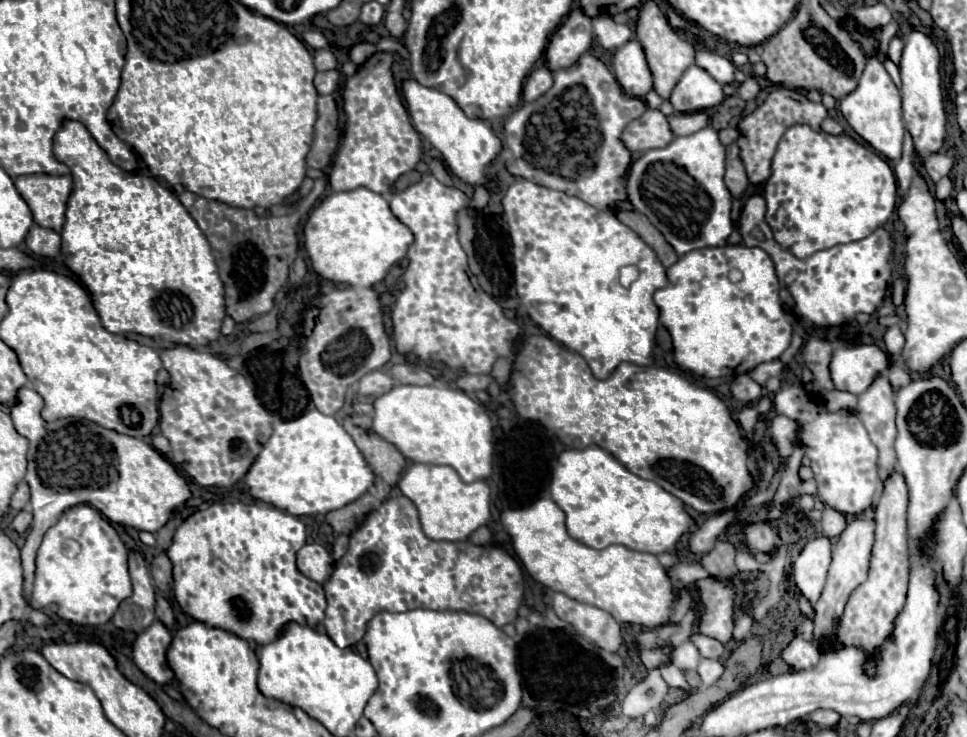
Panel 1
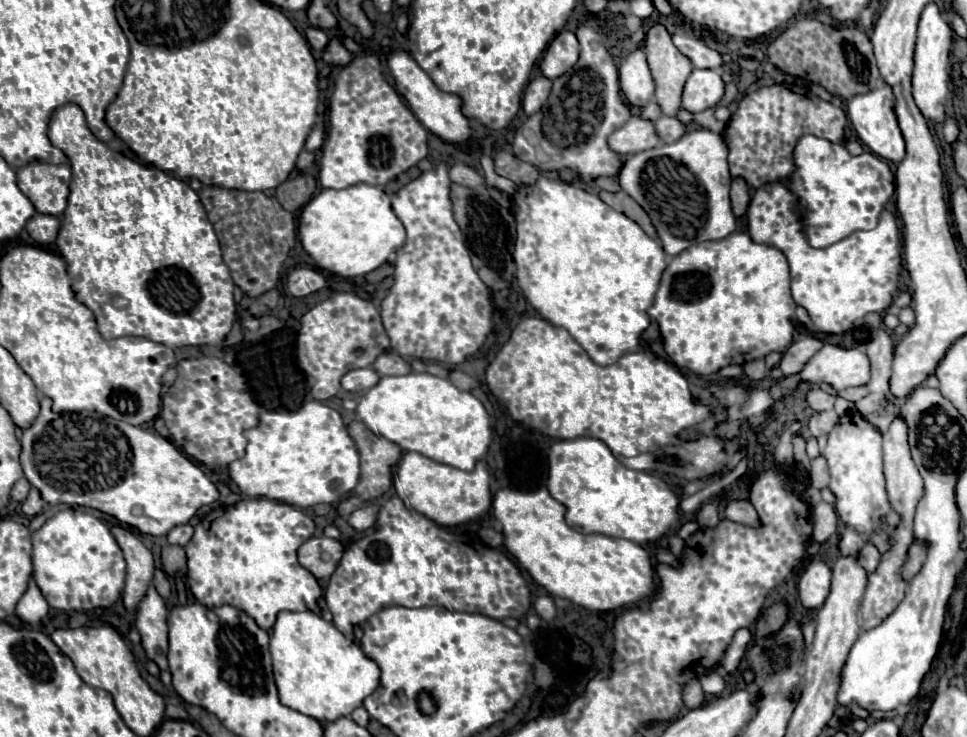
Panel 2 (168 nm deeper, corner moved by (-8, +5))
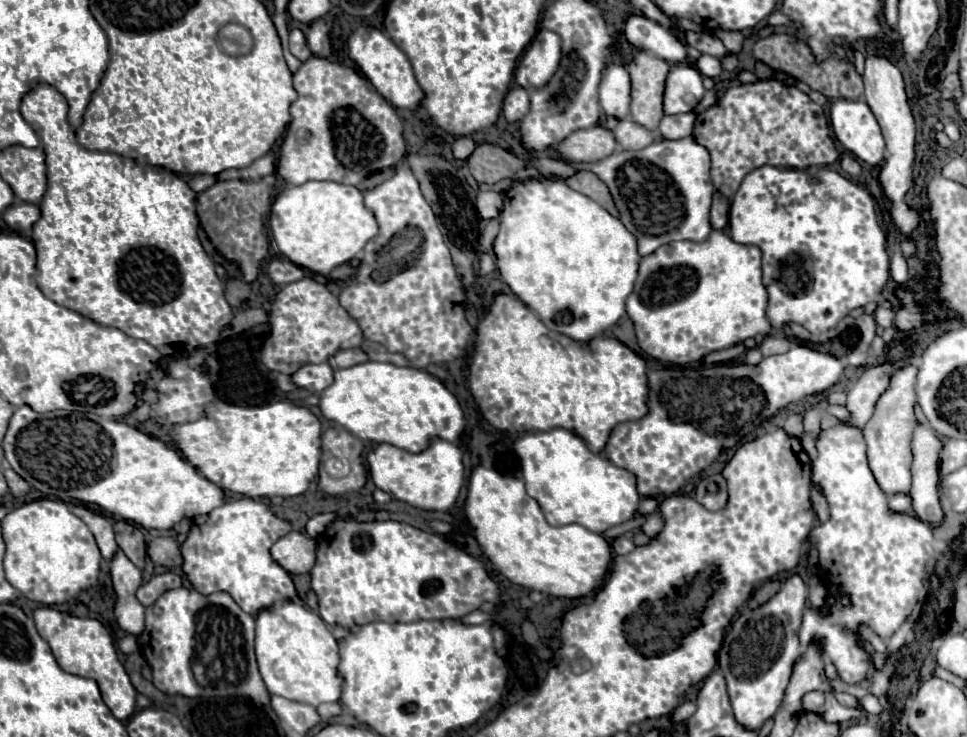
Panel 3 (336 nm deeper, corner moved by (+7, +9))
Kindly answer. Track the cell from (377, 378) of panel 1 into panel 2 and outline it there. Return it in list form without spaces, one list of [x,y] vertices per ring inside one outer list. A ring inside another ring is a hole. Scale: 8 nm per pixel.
[[[372,367],[354,369],[342,377],[342,389],[350,391],[350,393],[362,393],[364,389],[372,389],[372,385],[376,385],[376,381],[380,381],[380,375]]]

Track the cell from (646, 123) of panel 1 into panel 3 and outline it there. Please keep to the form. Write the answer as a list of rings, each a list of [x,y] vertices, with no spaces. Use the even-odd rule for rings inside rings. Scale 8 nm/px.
[[[597,125],[591,129],[581,129],[559,141],[555,151],[561,159],[573,163],[593,163],[609,157],[617,149],[617,141],[611,131]]]

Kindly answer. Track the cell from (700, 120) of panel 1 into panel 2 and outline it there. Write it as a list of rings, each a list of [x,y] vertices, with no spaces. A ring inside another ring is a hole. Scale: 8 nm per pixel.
[[[662,115],[658,121],[656,121],[656,131],[660,135],[660,139],[664,143],[672,143],[672,141],[678,141],[684,133],[686,133],[686,125],[680,123],[676,117],[668,117],[668,115]]]

